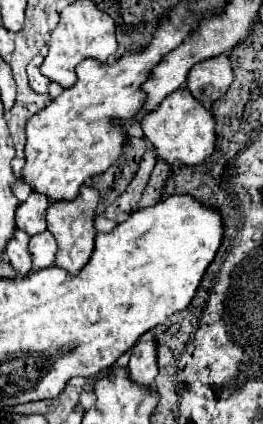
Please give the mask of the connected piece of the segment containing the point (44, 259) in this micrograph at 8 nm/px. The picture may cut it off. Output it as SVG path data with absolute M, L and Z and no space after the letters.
M47 231L31 237L29 241L29 255L33 261L33 269L47 269L53 265L57 253L57 243L55 237Z

